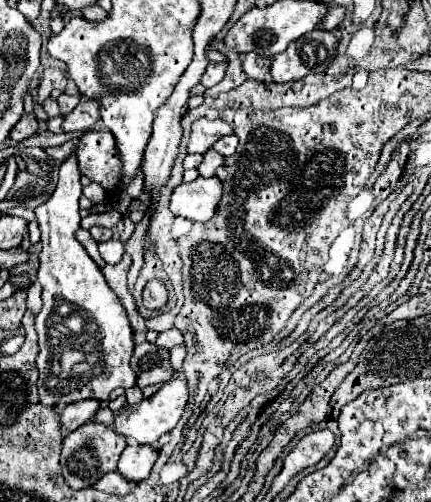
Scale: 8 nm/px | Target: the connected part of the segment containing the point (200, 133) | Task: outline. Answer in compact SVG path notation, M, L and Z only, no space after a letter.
M199 118L197 122L193 122L191 128L191 140L187 144L187 152L199 152L205 154L205 150L209 150L219 138L233 134L233 128L229 128L227 122L223 122L221 118Z

